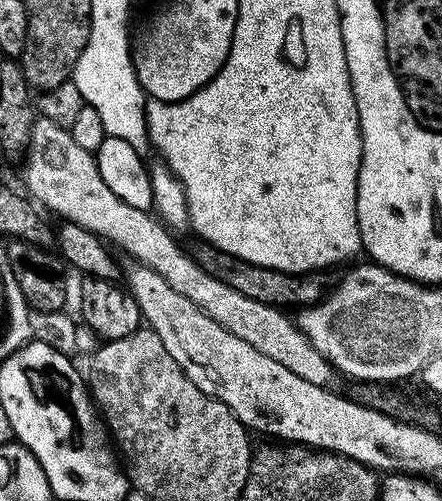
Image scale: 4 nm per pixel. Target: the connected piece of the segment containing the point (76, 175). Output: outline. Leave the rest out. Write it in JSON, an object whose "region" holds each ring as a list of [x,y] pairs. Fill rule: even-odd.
{"region":[[[38,116],[30,126],[30,138],[27,143],[27,163],[25,171],[23,171],[24,188],[28,196],[37,202],[43,209],[44,207],[51,212],[61,216],[64,222],[70,222],[80,225],[88,231],[95,232],[106,242],[113,241],[117,246],[121,247],[125,252],[129,253],[129,257],[138,263],[147,265],[148,268],[154,269],[155,273],[159,273],[167,285],[171,289],[180,293],[191,301],[194,308],[203,311],[218,328],[229,331],[239,337],[243,341],[247,341],[249,345],[255,347],[257,351],[261,351],[264,355],[273,358],[273,360],[281,363],[286,369],[290,369],[292,373],[296,373],[299,377],[315,383],[321,387],[330,386],[332,384],[335,369],[323,357],[314,345],[310,343],[310,339],[300,329],[292,329],[293,331],[283,331],[283,315],[284,312],[277,307],[263,305],[262,302],[254,301],[251,297],[246,297],[243,293],[239,293],[237,289],[232,289],[231,285],[226,285],[218,278],[212,277],[198,266],[196,260],[182,251],[178,243],[174,240],[174,234],[156,216],[148,211],[135,209],[129,203],[125,203],[123,199],[113,193],[113,190],[100,175],[100,166],[96,162],[96,156],[85,149],[80,148],[76,144],[72,132],[59,125],[55,125],[53,121]]]}

